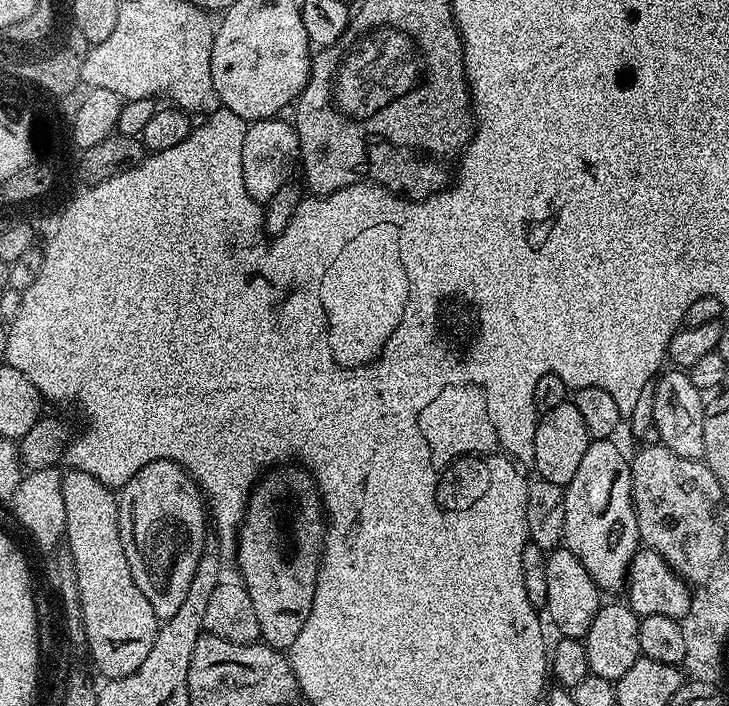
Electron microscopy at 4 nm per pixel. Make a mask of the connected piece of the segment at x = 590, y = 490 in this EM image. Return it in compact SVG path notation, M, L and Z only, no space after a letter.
M615 439L592 440L589 443L582 463L578 465L574 478L564 488L564 505L566 506L566 522L564 523L563 547L569 548L586 566L586 574L594 578L594 582L605 593L615 588L623 589L628 578L628 567L634 558L636 549L641 547L638 534L636 511L632 505L632 465L629 457L624 457L622 449L616 445Z

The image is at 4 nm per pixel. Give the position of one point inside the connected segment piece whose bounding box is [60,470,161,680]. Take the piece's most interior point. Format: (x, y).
(120, 625)

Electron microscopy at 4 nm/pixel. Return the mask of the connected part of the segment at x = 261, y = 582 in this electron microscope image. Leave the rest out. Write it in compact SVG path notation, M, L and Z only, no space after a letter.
M288 466L288 467L296 467L296 468L288 468L285 470L285 472L276 472L273 474L273 476L265 475L263 479L261 479L259 483L257 483L255 487L253 487L248 498L248 507L244 509L244 521L240 523L240 527L238 529L238 543L236 545L236 551L234 553L234 559L236 559L236 564L238 567L240 567L241 577L239 576L239 579L242 581L246 591L250 594L250 602L254 602L254 610L256 611L256 613L258 613L258 626L260 627L260 640L263 641L263 643L270 645L271 648L279 648L281 650L287 650L291 648L292 643L294 642L294 638L298 638L298 633L301 632L302 626L306 626L306 618L310 618L310 606L314 602L314 590L316 589L316 579L318 578L318 570L320 569L320 557L322 555L322 541L324 539L324 533L326 531L326 513L324 510L323 503L320 499L320 490L319 488L316 487L315 480L312 479L312 473L300 466Z

